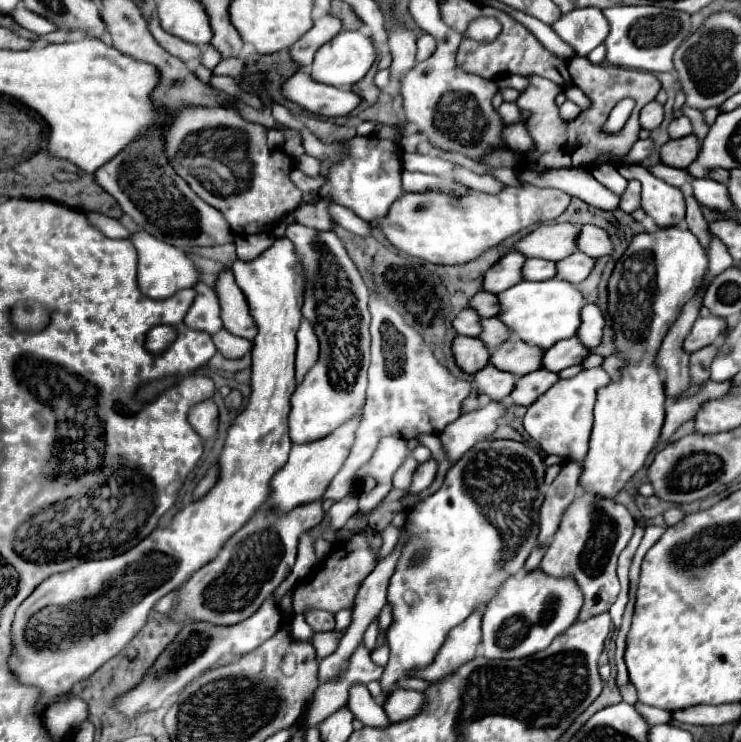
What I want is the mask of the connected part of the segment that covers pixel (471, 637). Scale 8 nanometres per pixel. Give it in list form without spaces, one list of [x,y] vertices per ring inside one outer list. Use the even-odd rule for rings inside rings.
[[[475,612],[475,616],[469,616],[459,628],[451,630],[451,636],[447,636],[447,644],[443,644],[439,656],[435,656],[435,664],[431,664],[427,672],[419,672],[419,678],[429,682],[443,680],[459,666],[471,662],[477,656],[479,644],[481,644],[481,612]]]

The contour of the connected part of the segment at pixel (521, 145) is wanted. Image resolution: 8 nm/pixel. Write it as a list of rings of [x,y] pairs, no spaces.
[[[524,121],[505,124],[502,134],[503,141],[513,151],[528,152],[535,148],[533,140],[526,130]]]

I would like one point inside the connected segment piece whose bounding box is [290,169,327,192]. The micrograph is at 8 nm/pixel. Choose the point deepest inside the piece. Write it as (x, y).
(306, 184)

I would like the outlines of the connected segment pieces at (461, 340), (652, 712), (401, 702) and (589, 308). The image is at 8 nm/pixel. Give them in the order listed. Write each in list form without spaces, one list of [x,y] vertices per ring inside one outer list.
[[[457,336],[453,342],[453,354],[457,366],[467,374],[475,374],[483,370],[489,364],[489,356],[491,356],[489,348],[479,338],[471,338],[471,336]]]
[[[637,704],[635,708],[643,714],[643,718],[645,718],[645,720],[649,720],[649,724],[652,726],[667,723],[672,719],[672,715],[669,711],[657,707]]]
[[[401,688],[391,692],[391,696],[387,696],[383,708],[391,722],[401,722],[401,720],[415,718],[419,712],[423,712],[425,704],[427,704],[427,698],[423,696],[423,692]]]
[[[587,304],[583,308],[583,324],[577,336],[583,340],[583,344],[587,344],[589,348],[595,348],[601,342],[603,326],[605,326],[605,318],[603,318],[601,308],[597,304]]]

